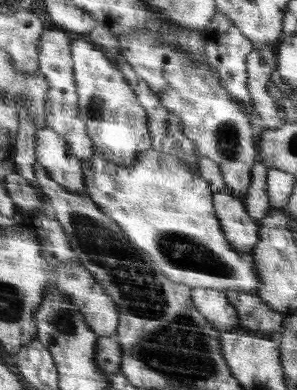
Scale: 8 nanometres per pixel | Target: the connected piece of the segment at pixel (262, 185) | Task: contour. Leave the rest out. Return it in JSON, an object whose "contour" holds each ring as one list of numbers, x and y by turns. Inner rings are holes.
{"contour":[[257,158,257,165,254,167,254,182,246,196,246,207,250,210,250,215,258,219,258,222,263,221,272,211,270,193,268,193,270,169,266,165,265,158]]}

